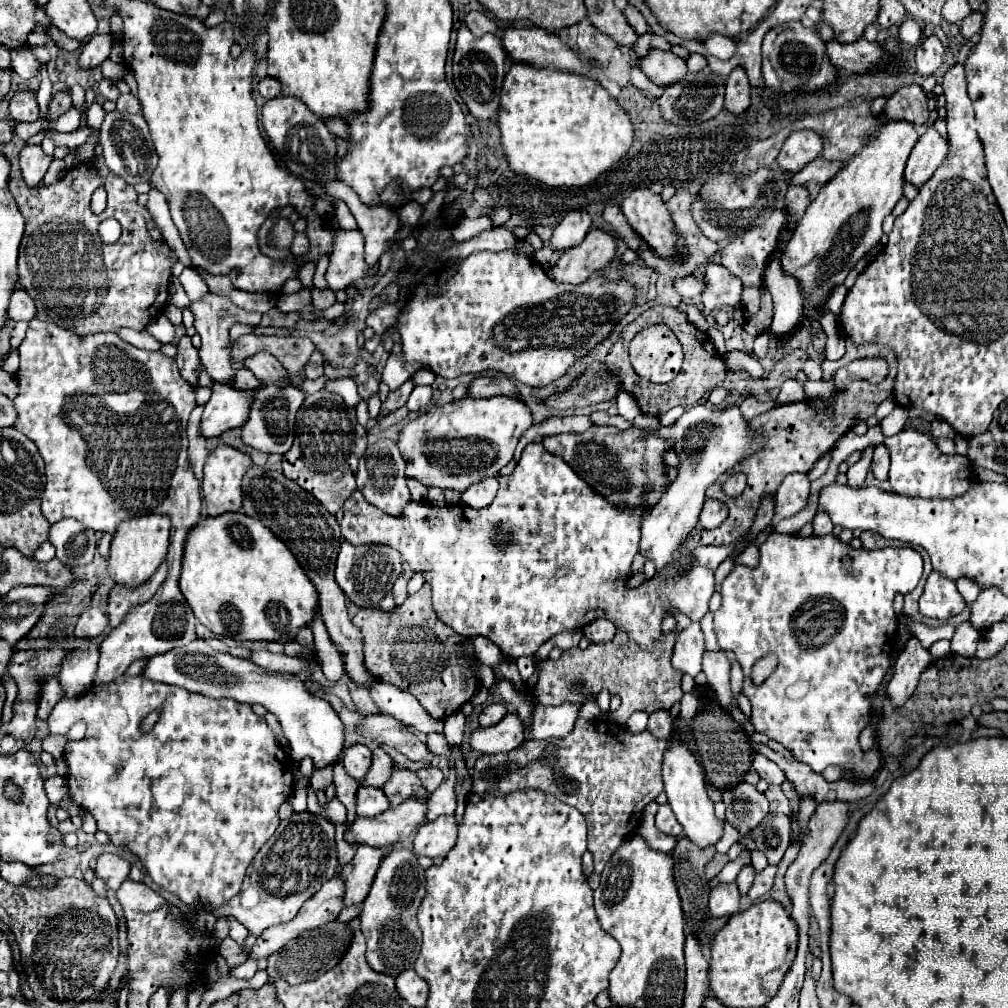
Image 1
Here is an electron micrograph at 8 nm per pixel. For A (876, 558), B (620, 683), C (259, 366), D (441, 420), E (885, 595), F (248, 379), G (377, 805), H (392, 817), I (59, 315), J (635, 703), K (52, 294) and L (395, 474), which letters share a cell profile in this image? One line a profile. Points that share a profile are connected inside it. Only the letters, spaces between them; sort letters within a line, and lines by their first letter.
A E
B J
C
D
F
G
H
I K
L

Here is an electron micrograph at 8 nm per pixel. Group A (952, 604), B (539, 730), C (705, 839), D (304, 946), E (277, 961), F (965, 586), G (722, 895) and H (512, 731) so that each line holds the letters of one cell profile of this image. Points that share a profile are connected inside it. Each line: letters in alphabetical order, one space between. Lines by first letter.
A
B
C
D E
F
G
H

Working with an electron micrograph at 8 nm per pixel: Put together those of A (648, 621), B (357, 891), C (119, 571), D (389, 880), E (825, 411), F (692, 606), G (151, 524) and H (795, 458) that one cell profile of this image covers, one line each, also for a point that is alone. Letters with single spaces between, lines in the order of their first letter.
A F
B
C G
D
E H

